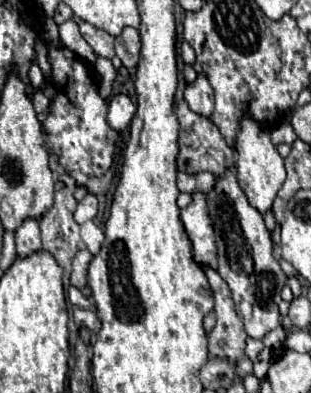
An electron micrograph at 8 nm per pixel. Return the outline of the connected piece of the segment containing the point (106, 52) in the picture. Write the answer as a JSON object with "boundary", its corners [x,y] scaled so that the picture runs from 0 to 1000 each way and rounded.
{"boundary":[[[260,59],[260,89],[273,94],[273,104],[299,120],[299,130],[318,140],[318,145],[344,145],[357,150],[370,140],[370,120],[363,120],[363,94],[325,74],[305,74],[299,64],[286,59]]]}

